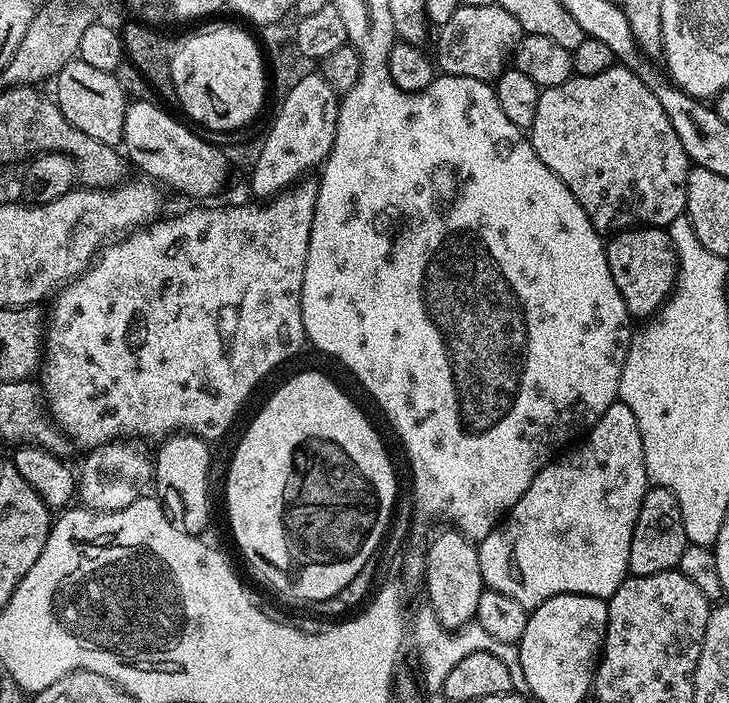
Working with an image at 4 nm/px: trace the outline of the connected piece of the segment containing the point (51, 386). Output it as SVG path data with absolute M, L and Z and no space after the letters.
M305 178L261 203L264 204L261 208L256 204L240 204L237 208L192 208L169 220L157 219L109 243L83 274L55 293L51 301L52 313L49 311L46 316L46 339L42 344L42 371L38 380L43 387L43 399L48 412L73 445L81 444L82 449L91 450L99 444L121 438L167 438L182 431L191 432L201 440L215 442L219 436L227 434L232 419L239 414L244 399L255 390L256 383L306 344L302 322L302 278L306 270L310 226L314 222L314 206L318 198L316 186L315 179Z

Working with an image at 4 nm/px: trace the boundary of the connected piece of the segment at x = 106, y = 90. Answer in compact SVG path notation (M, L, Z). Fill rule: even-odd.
M79 58L69 60L54 77L54 99L62 114L66 114L66 118L78 126L82 134L90 134L90 138L98 138L98 142L113 146L122 141L124 115L130 103L129 97L124 97L124 88L116 78L106 70L94 70L94 66L86 66L86 62Z

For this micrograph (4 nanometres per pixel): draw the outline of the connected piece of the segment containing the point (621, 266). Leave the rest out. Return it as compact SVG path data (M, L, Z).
M629 228L627 232L615 233L606 247L610 278L614 278L614 286L618 286L622 302L626 302L629 317L655 317L676 285L678 254L672 245L671 235L663 228Z

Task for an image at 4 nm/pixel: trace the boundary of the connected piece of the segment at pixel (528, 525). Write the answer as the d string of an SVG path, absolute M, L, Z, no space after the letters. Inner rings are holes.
M619 402L612 404L606 410L606 414L602 414L600 421L588 431L580 443L569 447L563 454L557 455L551 464L547 464L537 474L534 482L530 482L526 494L522 494L522 498L518 498L518 502L508 511L507 516L510 518L510 524L506 528L497 524L496 529L490 534L486 534L486 538L479 541L478 544L478 562L485 585L498 590L498 594L506 594L507 597L514 598L514 602L518 602L522 607L529 610L558 594L582 594L583 596L597 596L600 600L607 600L614 594L614 590L618 590L618 586L624 581L625 576L629 575L630 542L634 534L634 526L638 522L640 507L650 487L648 471L644 465L642 434L638 430L638 418L634 414L634 410L630 410L630 406Z

